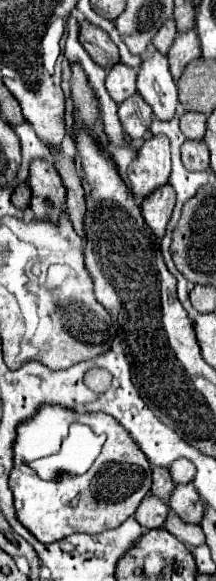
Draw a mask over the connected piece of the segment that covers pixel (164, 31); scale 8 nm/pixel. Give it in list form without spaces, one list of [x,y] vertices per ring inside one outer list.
[[[168,19],[168,21],[160,27],[160,31],[152,37],[152,43],[154,43],[154,47],[156,47],[162,55],[166,55],[168,49],[172,47],[172,43],[174,43],[174,37],[176,37],[176,25],[174,25],[174,19]]]

